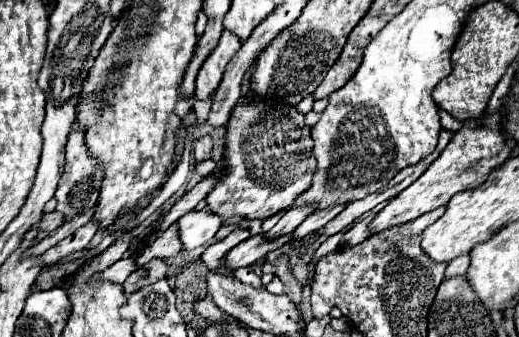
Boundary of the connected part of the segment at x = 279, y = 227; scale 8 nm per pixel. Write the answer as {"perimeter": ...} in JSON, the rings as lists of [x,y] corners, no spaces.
{"perimeter":[[[316,204],[290,208],[288,212],[284,212],[284,216],[278,220],[278,224],[276,224],[270,232],[266,232],[266,236],[268,236],[268,238],[276,238],[276,236],[284,236],[284,234],[294,232],[314,210],[316,210]]]}

